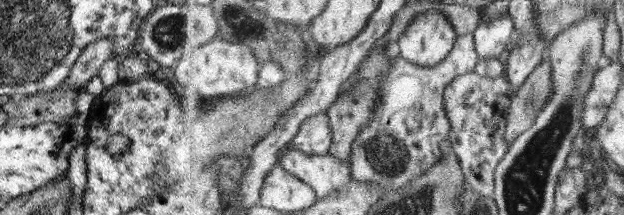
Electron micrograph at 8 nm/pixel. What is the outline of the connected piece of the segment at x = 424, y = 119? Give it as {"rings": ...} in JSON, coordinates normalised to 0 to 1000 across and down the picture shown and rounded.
{"rings":[[[760,153],[734,167],[732,209],[728,214],[726,242],[702,307],[676,316],[676,307],[667,307],[643,260],[628,270],[628,316],[622,326],[622,344],[612,372],[612,460],[607,474],[606,530],[599,530],[593,586],[572,633],[574,660],[571,670],[574,679],[583,670],[585,684],[567,688],[564,744],[559,744],[564,772],[564,837],[577,851],[593,842],[593,851],[609,860],[619,898],[635,898],[654,870],[660,842],[671,842],[683,800],[692,786],[712,726],[705,670],[712,651],[718,651],[721,605],[724,605],[713,512],[715,419],[731,363],[758,340],[764,321],[768,279]]]}

